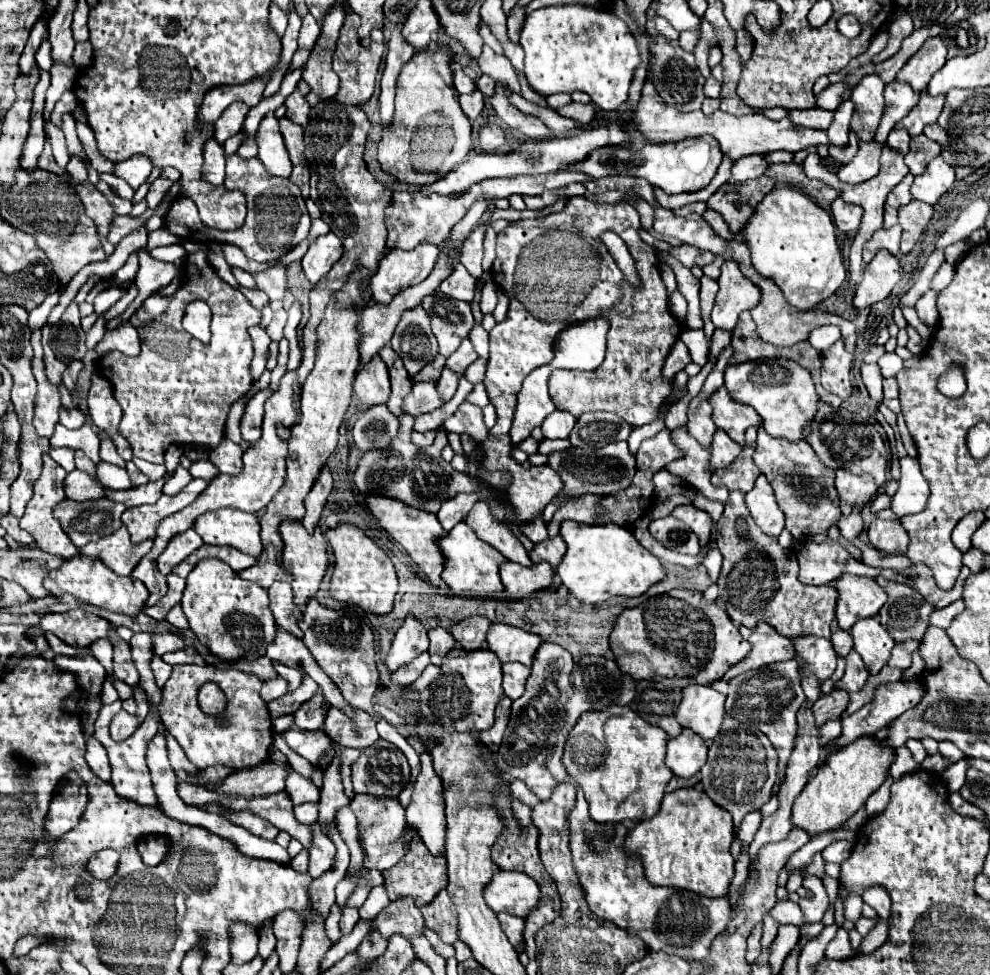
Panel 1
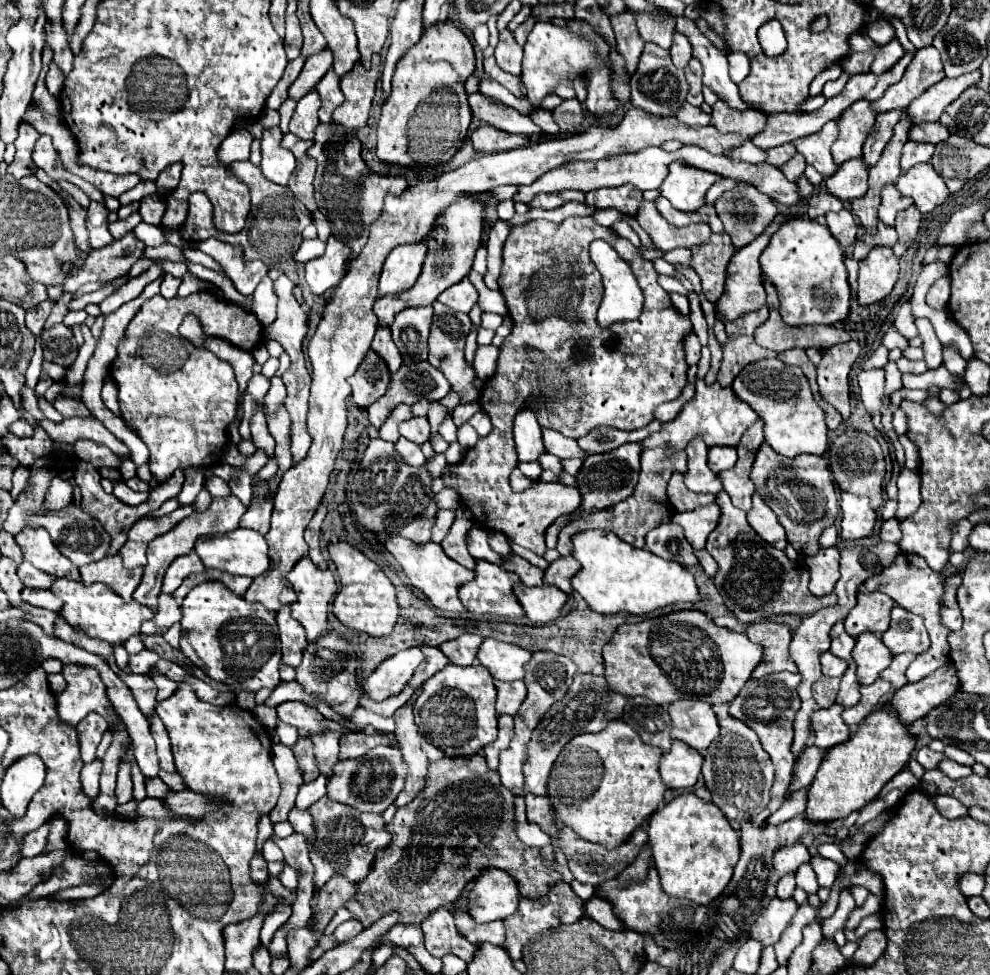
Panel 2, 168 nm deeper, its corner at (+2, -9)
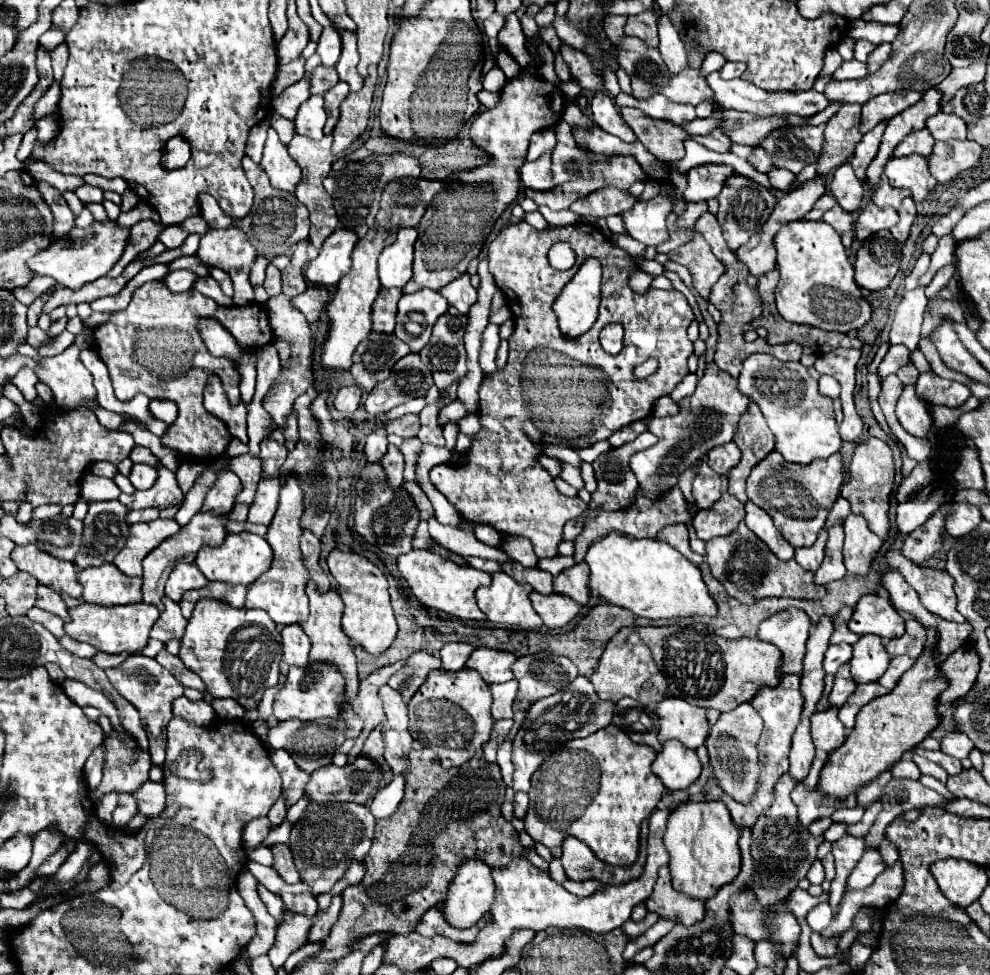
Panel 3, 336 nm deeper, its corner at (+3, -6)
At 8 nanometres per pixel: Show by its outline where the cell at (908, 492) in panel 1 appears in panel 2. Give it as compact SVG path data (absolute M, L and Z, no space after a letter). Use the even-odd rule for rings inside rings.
M902 468L898 476L898 510L896 518L906 520L920 508L920 474L914 470Z

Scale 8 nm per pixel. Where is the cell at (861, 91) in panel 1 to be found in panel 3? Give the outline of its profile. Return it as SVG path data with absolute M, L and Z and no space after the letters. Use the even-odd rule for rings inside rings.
M841 105L839 111L827 121L827 129L823 133L823 151L817 159L819 175L827 175L835 167L851 159L855 145L863 137L859 131L859 119L859 105Z

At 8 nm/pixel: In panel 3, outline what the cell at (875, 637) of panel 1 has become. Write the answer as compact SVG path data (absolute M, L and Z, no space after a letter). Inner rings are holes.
M863 635L853 645L853 657L849 661L851 675L855 683L873 683L887 671L891 657L887 655L883 643L875 635Z

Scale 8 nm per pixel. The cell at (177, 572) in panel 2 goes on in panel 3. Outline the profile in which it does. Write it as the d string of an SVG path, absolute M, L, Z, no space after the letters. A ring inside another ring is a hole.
M179 563L171 571L171 577L167 581L165 593L167 593L167 597L171 597L171 601L181 603L185 591L201 589L205 585L207 585L207 579L199 573L199 569L195 569L195 565L183 565L183 563Z

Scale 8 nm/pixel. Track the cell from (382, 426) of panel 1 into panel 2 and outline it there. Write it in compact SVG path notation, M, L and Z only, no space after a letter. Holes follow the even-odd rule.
M430 362L412 364L412 368L402 366L396 376L392 376L388 392L368 408L368 420L370 424L380 430L384 420L388 418L388 412L398 402L418 402L422 398L428 400L442 400L450 392L450 384L444 378L444 374L434 368Z

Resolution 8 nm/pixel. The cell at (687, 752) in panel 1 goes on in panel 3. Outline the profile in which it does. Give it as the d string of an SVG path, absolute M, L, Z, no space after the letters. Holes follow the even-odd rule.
M667 741L653 761L653 773L671 791L687 789L701 775L701 763L693 749L687 749L679 741Z

